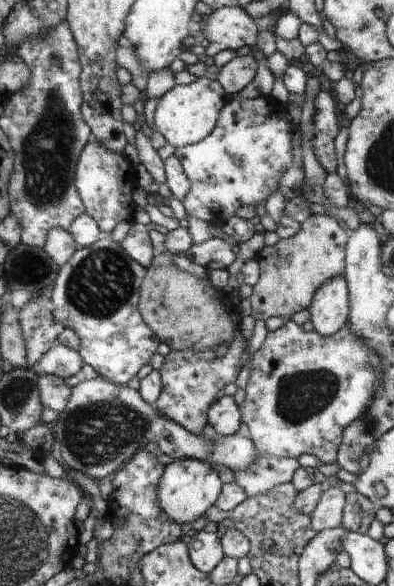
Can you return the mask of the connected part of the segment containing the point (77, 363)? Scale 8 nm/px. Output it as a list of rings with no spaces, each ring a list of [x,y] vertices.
[[[57,345],[53,347],[43,361],[39,361],[37,367],[31,367],[39,377],[41,375],[57,375],[61,379],[69,379],[73,375],[77,375],[85,365],[85,359],[81,357],[79,351],[67,347],[67,345]]]

